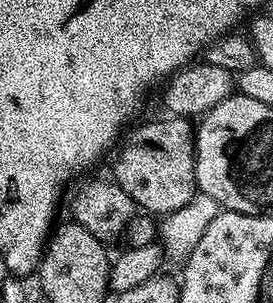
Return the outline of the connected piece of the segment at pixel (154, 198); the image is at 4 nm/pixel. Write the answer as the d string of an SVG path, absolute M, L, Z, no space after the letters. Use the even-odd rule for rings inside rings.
M183 116L163 117L162 121L142 120L128 130L129 138L127 133L120 142L111 173L112 180L123 187L127 195L131 195L134 206L152 215L168 215L179 211L187 207L187 203L191 203L191 199L199 192L194 122Z

